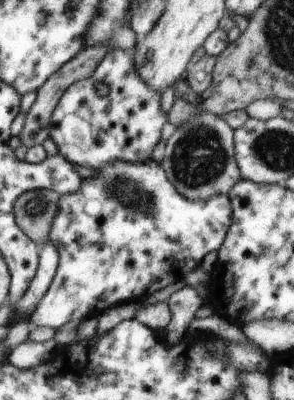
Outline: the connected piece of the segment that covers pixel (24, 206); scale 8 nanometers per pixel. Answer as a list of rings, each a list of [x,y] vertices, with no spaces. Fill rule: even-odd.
[[[37,188],[24,192],[14,202],[16,224],[40,246],[47,244],[54,216],[58,212],[58,198],[60,194],[53,190]]]

